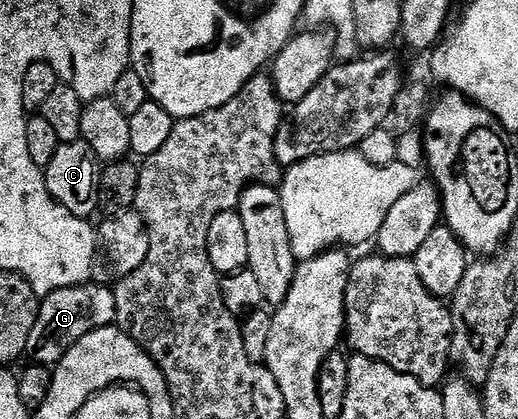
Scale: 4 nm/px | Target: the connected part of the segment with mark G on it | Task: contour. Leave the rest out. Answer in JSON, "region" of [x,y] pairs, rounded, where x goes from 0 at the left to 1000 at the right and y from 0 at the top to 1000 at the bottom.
{"region":[[[164,675],[104,695],[77,723],[73,771],[58,800],[54,842],[71,871],[106,874],[174,790],[218,773],[224,764],[224,702],[207,680]]]}

